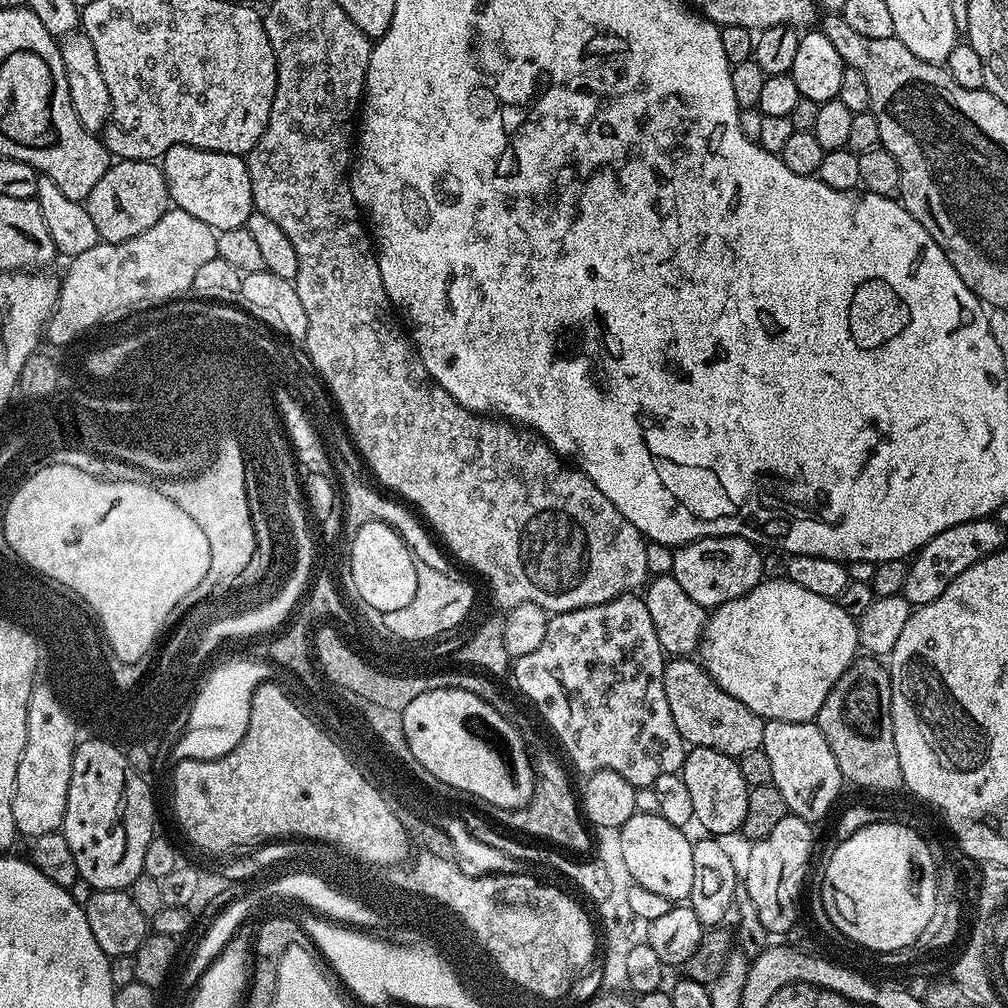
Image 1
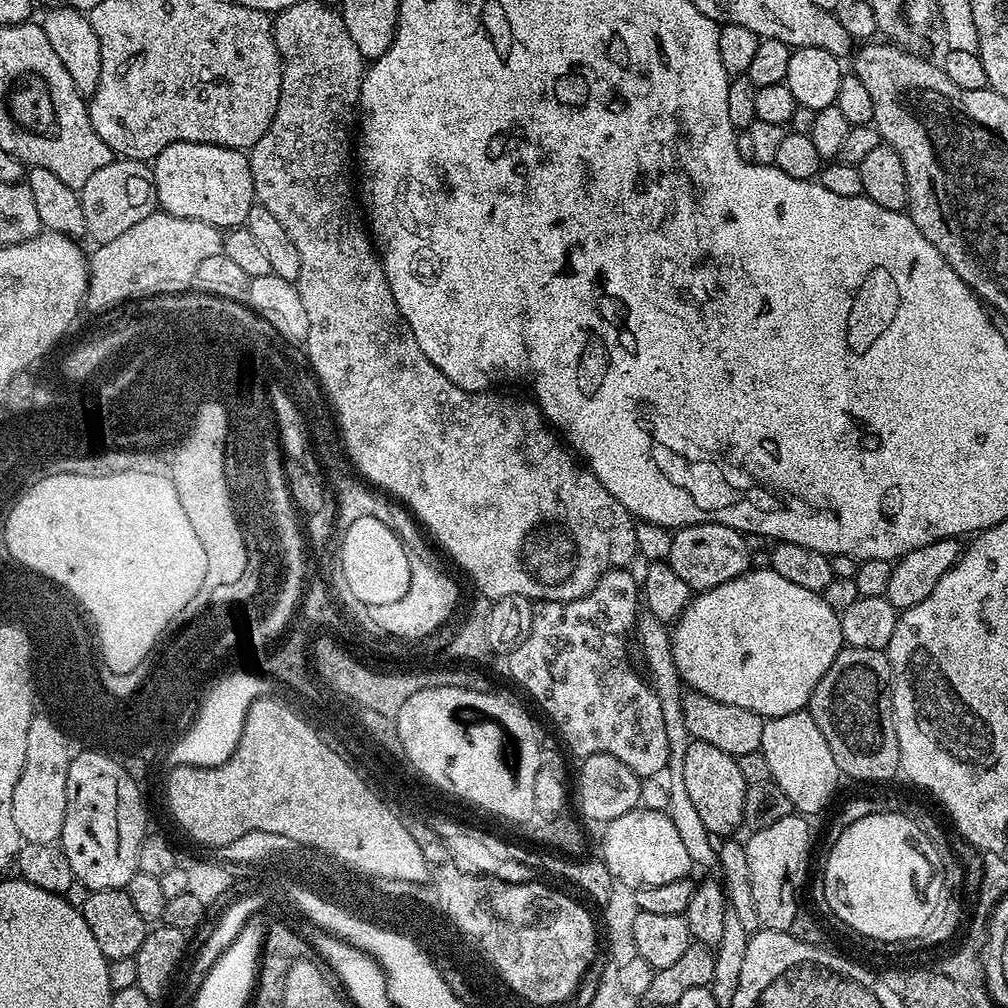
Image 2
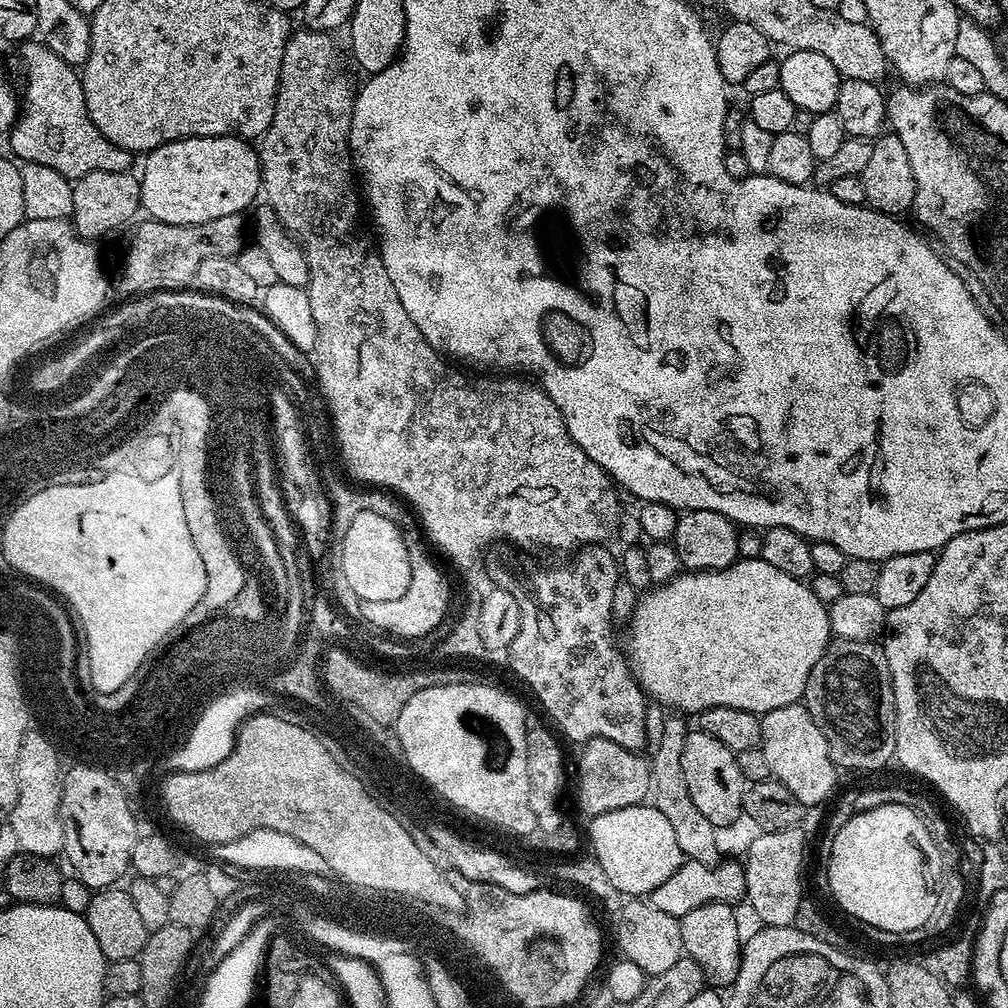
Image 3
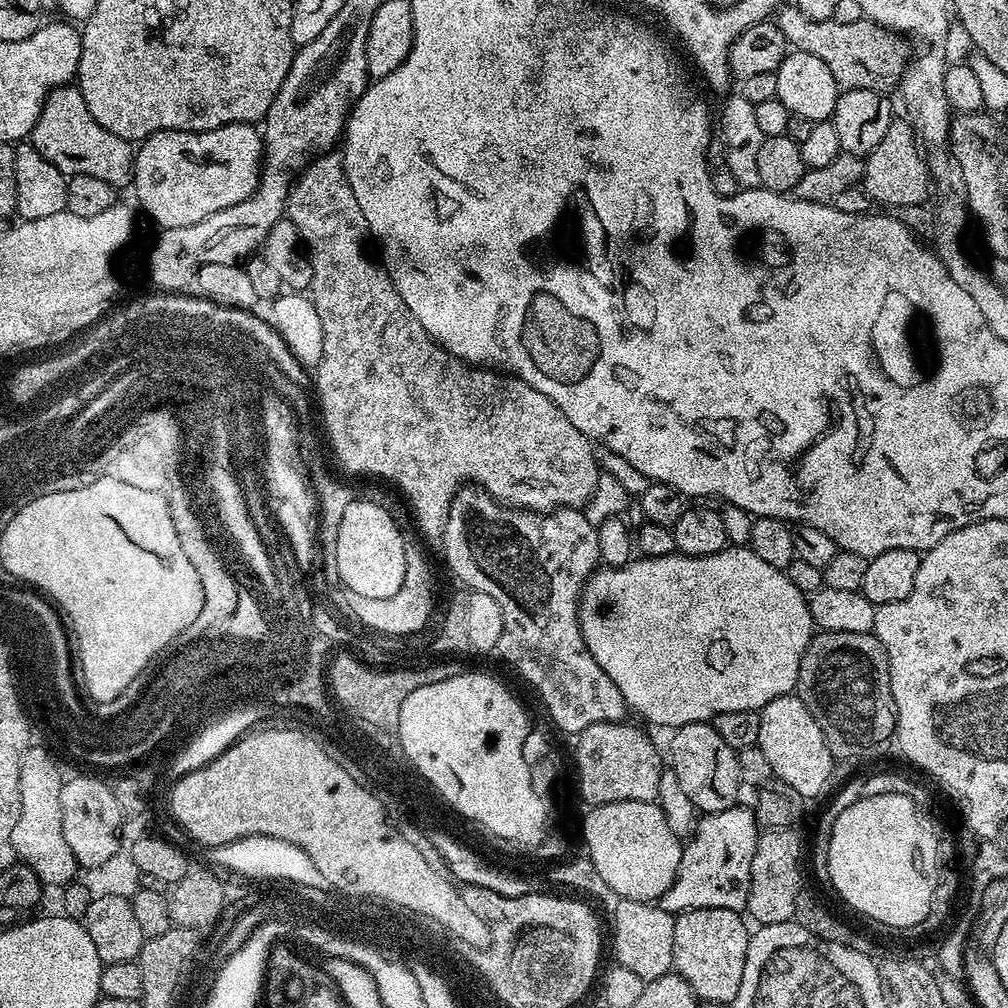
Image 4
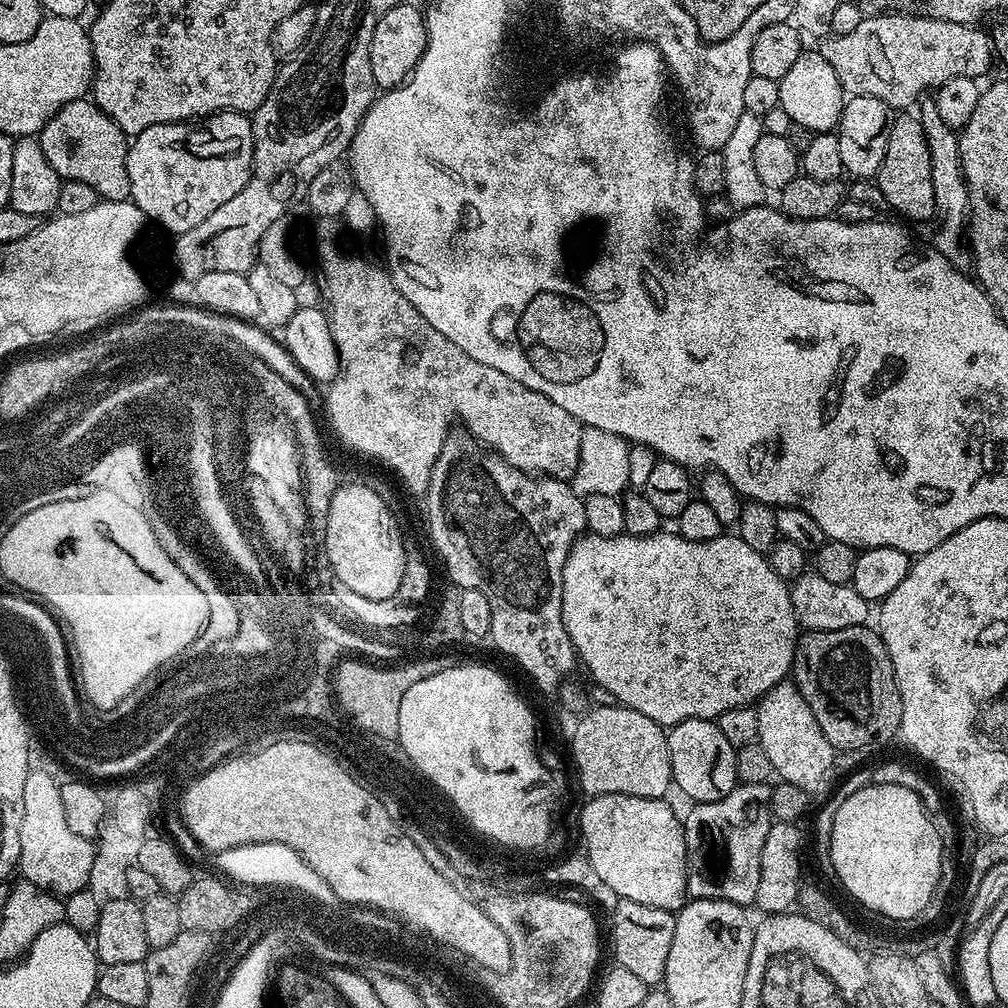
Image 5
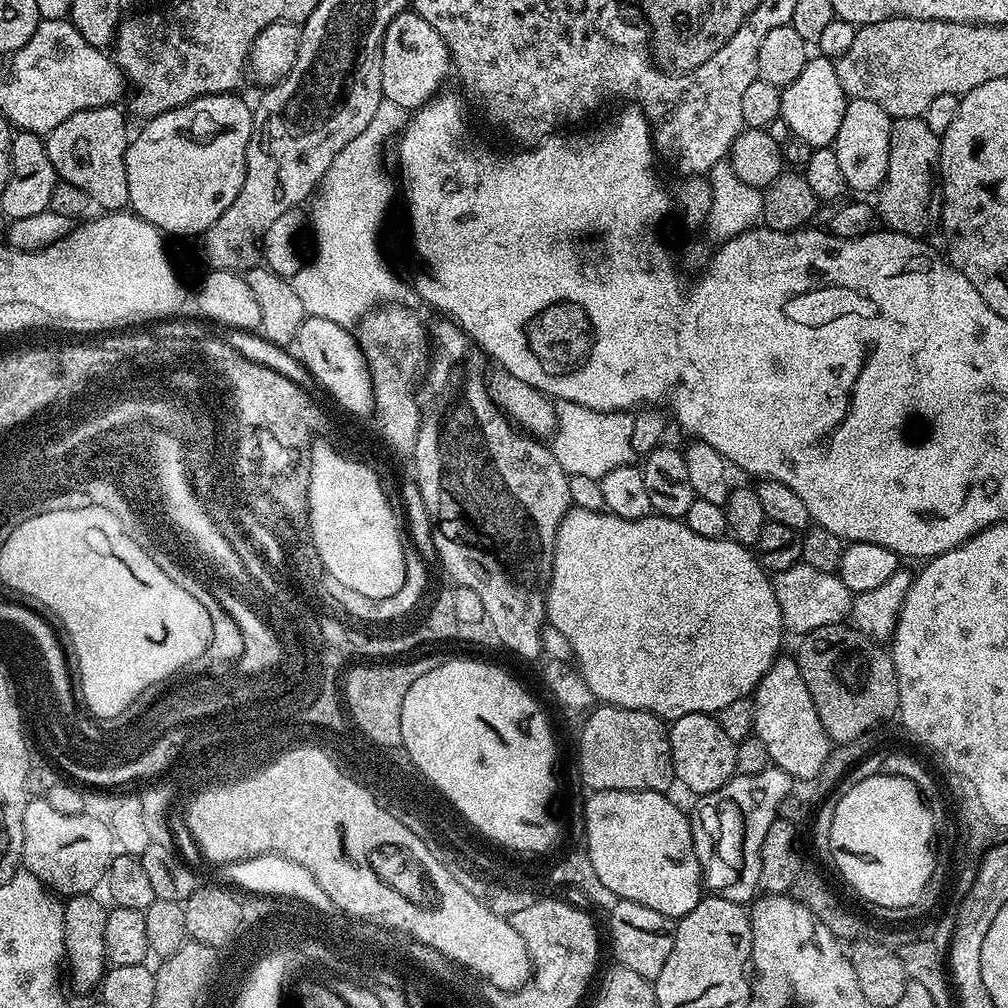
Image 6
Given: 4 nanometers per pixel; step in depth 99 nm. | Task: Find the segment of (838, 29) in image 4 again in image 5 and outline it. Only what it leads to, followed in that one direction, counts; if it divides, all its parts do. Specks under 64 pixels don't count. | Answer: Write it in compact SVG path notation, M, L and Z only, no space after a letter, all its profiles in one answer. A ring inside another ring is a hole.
M927 14L878 15L882 16L865 15L854 34L831 35L819 45L818 51L834 66L834 74L838 74L848 96L878 98L893 110L908 110L927 88L935 90L952 76L981 78L994 64L992 41L980 26L940 21Z

